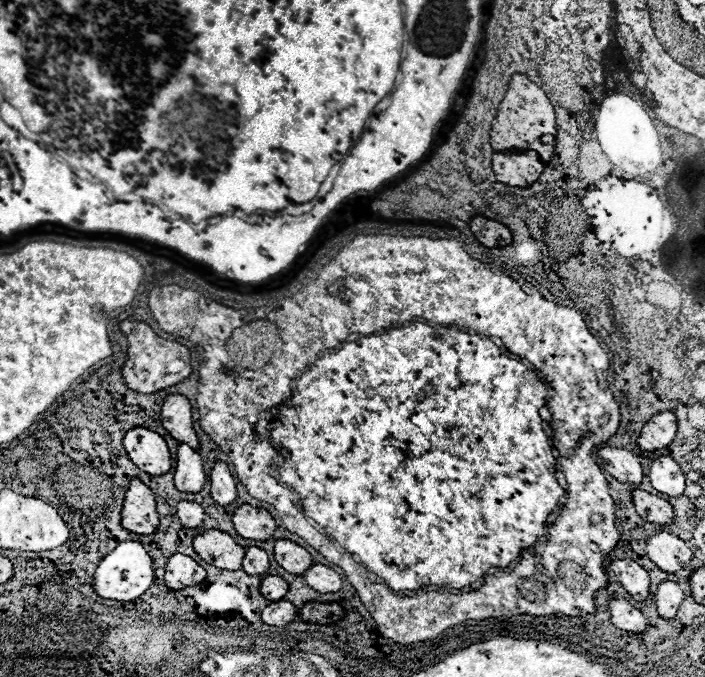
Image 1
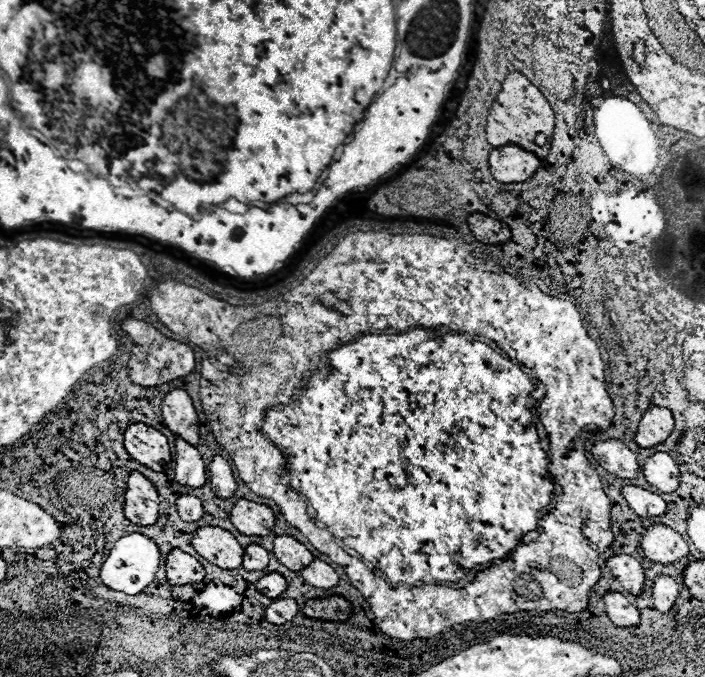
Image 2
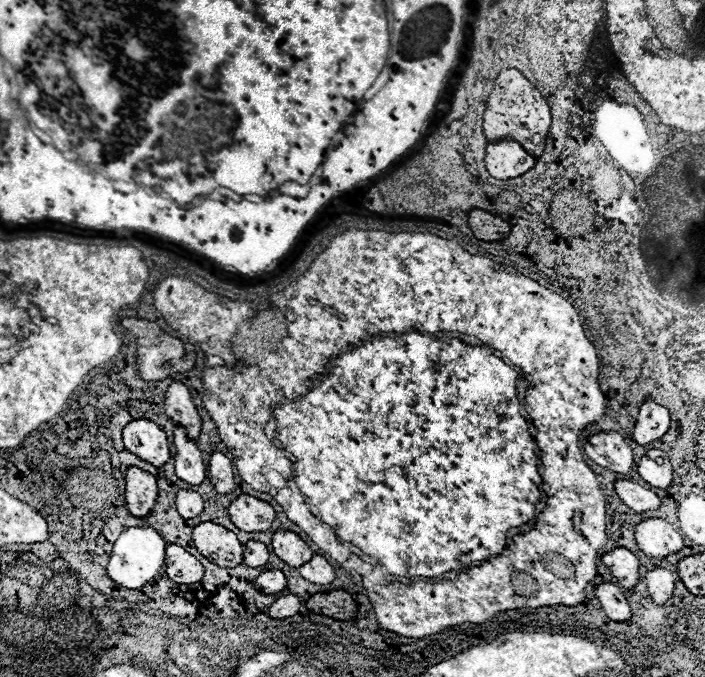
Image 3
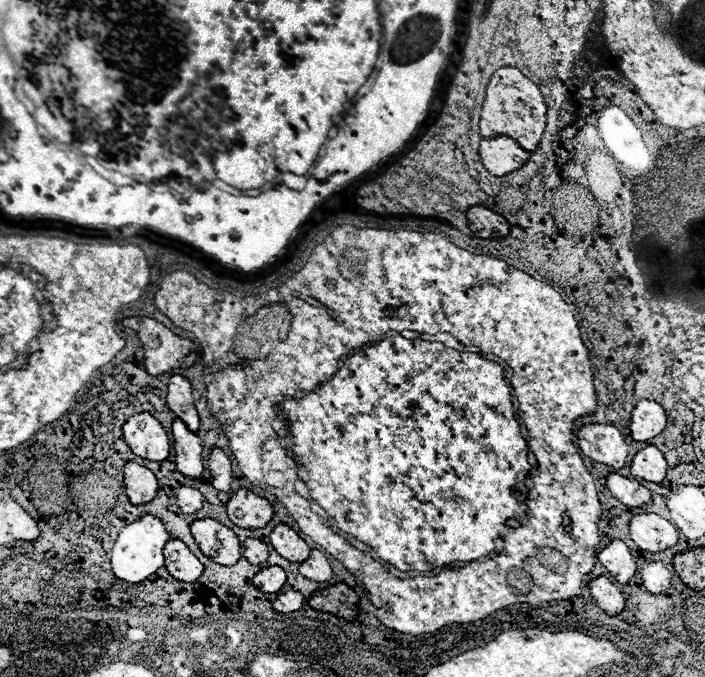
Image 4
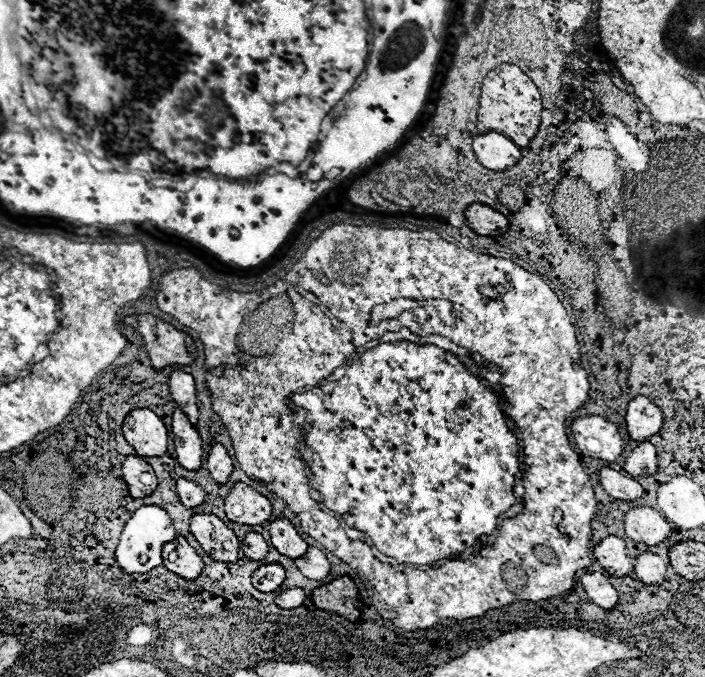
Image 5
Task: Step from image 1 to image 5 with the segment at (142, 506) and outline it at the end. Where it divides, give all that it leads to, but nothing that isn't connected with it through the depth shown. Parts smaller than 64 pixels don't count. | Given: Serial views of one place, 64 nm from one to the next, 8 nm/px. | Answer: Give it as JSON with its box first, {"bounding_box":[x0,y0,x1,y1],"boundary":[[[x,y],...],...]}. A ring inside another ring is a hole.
{"bounding_box":[122,456,158,498],"boundary":[[[126,456],[124,458],[122,476],[126,480],[126,486],[128,486],[128,492],[132,498],[146,498],[158,486],[154,470],[138,456]]]}

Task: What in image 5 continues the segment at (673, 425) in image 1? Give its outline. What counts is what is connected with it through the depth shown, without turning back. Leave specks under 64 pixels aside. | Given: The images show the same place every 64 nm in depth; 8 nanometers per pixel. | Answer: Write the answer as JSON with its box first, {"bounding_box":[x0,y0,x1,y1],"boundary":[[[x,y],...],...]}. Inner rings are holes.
{"bounding_box":[626,396,664,442],"boundary":[[[638,396],[628,404],[626,412],[626,428],[632,440],[644,442],[650,436],[658,434],[662,428],[664,416],[660,408],[646,396]]]}

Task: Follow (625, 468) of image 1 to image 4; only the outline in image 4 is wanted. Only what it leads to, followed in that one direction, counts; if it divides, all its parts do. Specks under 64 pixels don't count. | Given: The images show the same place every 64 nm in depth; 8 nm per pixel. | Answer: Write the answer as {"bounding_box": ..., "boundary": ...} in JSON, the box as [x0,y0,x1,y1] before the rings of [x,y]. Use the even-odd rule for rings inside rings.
{"bounding_box":[576,424,630,470],"boundary":[[[584,424],[576,436],[582,454],[594,462],[612,466],[616,470],[630,464],[630,450],[618,428],[604,424]]]}

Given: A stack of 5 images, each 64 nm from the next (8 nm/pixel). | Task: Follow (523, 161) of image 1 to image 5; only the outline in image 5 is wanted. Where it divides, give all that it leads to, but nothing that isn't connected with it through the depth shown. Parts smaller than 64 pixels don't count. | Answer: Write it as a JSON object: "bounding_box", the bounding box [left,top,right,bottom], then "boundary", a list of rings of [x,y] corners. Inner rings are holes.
{"bounding_box":[474,132,522,172],"boundary":[[[488,132],[480,134],[474,138],[474,154],[480,160],[480,164],[492,172],[502,172],[510,166],[514,166],[522,152],[520,146],[516,146],[510,138],[498,134],[498,132]]]}

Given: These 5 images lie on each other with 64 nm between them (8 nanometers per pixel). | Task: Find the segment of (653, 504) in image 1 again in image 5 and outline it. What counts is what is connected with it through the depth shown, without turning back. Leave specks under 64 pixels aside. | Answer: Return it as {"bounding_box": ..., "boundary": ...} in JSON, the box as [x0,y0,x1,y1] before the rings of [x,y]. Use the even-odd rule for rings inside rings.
{"bounding_box":[600,468,646,502],"boundary":[[[602,468],[600,470],[600,482],[602,488],[618,500],[624,502],[636,502],[638,498],[642,498],[646,494],[646,490],[630,476],[622,476],[620,472],[612,470],[612,468]]]}

